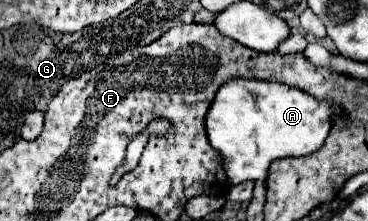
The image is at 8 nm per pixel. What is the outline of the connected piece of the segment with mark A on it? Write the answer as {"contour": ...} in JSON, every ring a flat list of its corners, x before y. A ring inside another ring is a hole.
{"contour":[[234,78,216,92,206,116,206,130,210,144,222,154,230,184,240,184,246,180,262,180,262,176,266,180,270,164,278,158,314,154,340,116,344,116,344,112,338,104,314,98,298,88,278,82]]}

